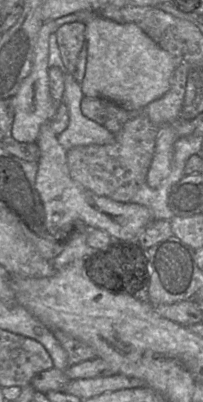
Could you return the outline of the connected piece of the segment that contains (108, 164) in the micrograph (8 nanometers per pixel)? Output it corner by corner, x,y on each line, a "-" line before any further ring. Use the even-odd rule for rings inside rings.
139,114
128,120
115,134
115,141
106,145
76,146
66,153
67,165
72,179
96,195
108,197
114,201
127,203
146,182
148,170
152,163
156,146
158,127
145,114

